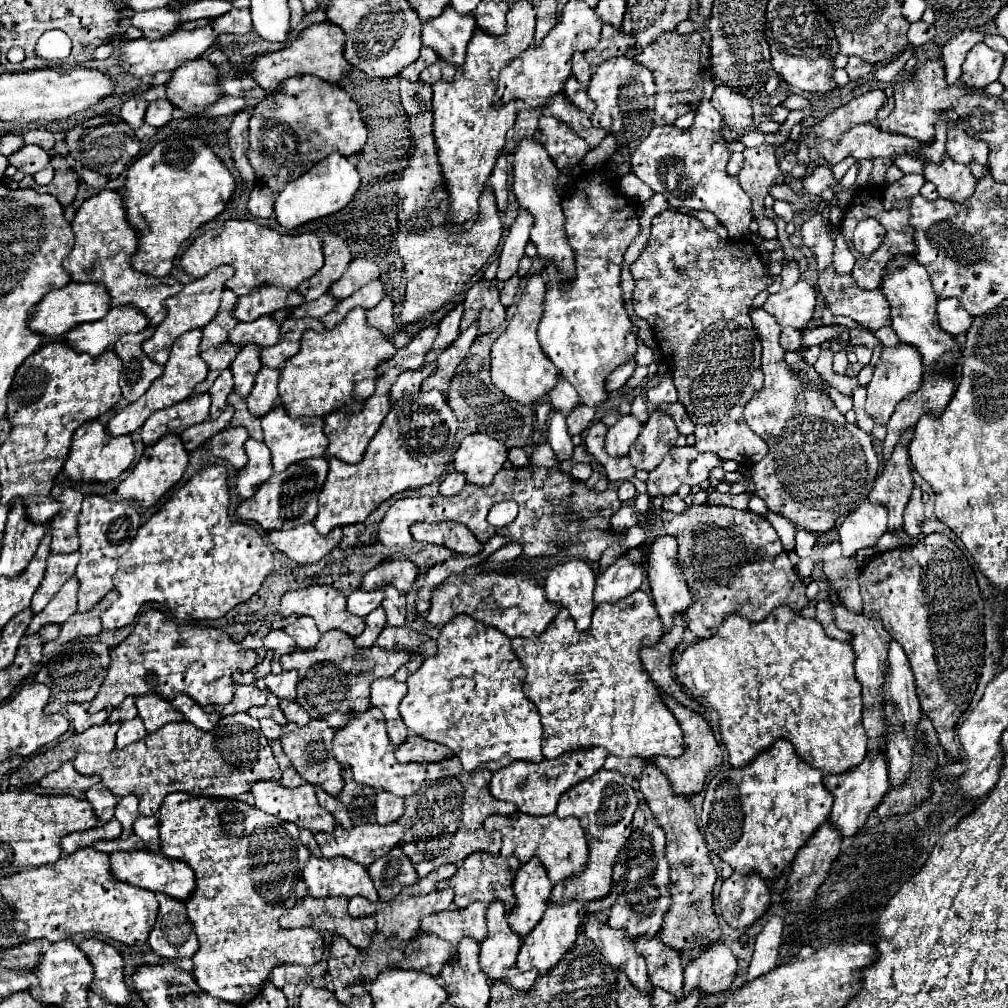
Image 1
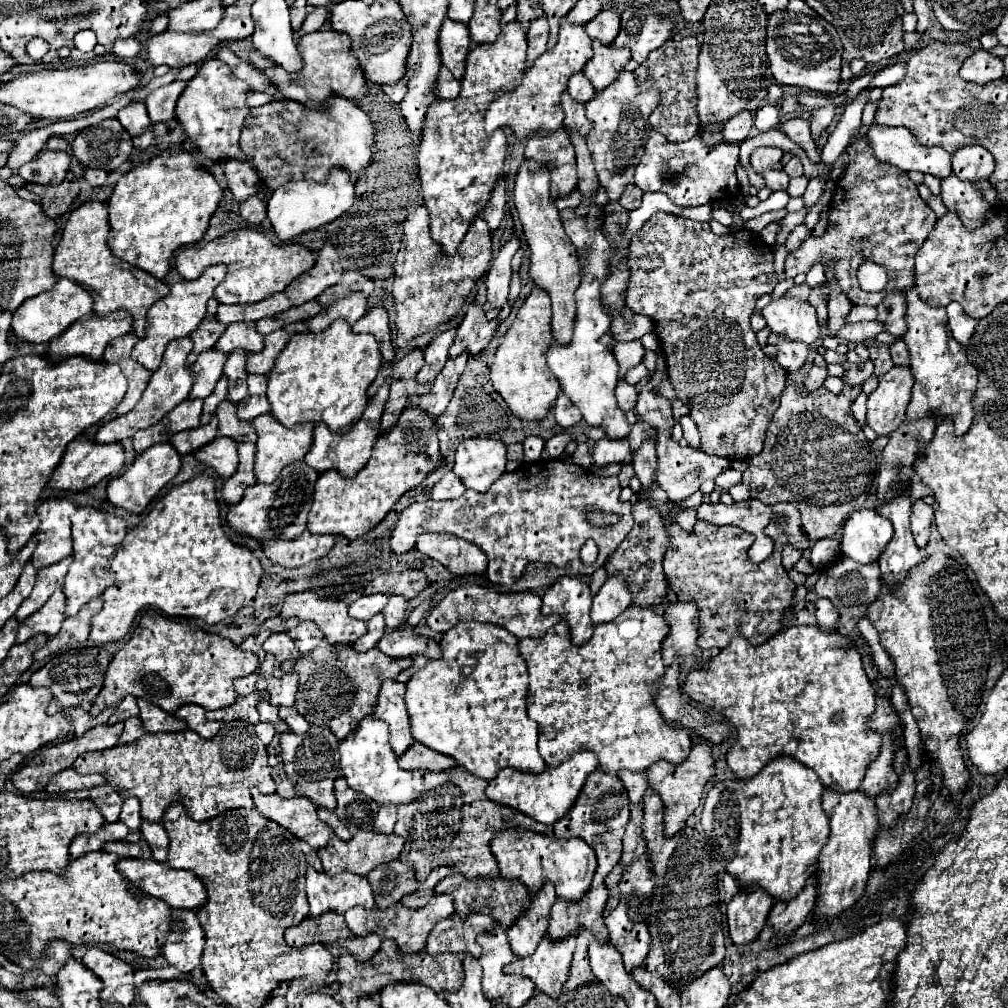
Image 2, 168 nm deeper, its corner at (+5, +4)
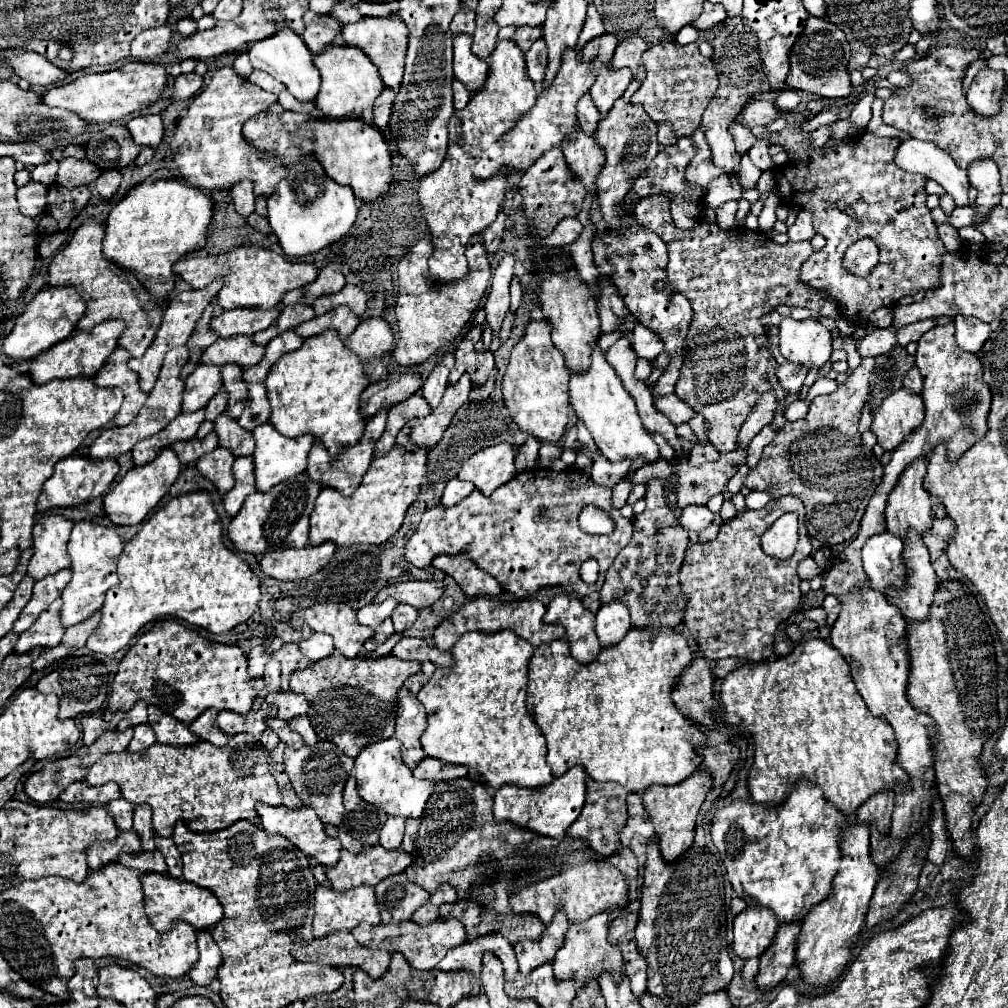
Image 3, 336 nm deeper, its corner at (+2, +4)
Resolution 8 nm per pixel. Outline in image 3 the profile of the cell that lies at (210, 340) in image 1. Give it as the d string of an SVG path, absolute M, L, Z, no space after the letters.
M209 305L209 307L203 311L201 319L199 319L197 325L195 325L193 335L191 335L189 341L187 341L187 349L191 351L191 357L189 357L187 365L183 367L183 371L181 371L181 379L187 379L187 377L193 373L193 369L201 363L201 353L203 353L209 345L213 345L213 343L219 339L219 337L209 329L211 317L213 317L213 305Z

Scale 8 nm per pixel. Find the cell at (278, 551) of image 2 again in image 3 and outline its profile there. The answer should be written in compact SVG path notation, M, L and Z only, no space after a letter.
M323 543L317 547L307 545L303 549L281 549L265 553L259 563L267 577L279 581L299 581L321 571L329 563L333 553L333 543Z

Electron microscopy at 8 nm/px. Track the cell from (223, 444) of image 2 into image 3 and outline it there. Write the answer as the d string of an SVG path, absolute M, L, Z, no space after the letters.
M217 447L213 453L201 457L201 461L195 463L195 467L199 469L199 473L209 479L217 491L223 495L227 493L229 489L233 489L235 481L233 481L233 473L231 473L231 465L233 465L235 457L227 451L227 449L221 449Z

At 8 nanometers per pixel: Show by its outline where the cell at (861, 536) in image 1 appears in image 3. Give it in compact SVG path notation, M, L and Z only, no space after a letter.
M889 535L871 537L863 547L863 569L873 589L887 593L889 589L901 589L905 585L905 561L903 541Z

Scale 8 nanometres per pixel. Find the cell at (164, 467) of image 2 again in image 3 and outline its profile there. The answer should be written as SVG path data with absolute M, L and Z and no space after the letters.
M171 449L161 451L155 461L151 461L143 467L129 469L127 475L113 487L113 491L103 497L105 515L111 519L113 525L137 525L137 523L145 521L147 515L153 511L153 507L161 501L161 497L165 493L169 493L169 487L179 477L179 471L181 471L179 457Z

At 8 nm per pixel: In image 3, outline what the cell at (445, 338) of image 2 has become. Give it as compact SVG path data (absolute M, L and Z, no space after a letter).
M447 353L439 363L437 367L433 369L433 373L429 375L429 379L423 383L423 397L429 401L431 409L435 409L447 389L447 377L449 377L449 371L453 369L455 365L455 357L453 353Z

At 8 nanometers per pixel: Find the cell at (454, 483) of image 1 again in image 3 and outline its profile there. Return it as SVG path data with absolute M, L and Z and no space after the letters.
M451 479L445 487L445 493L443 493L443 499L441 503L445 507L455 507L457 503L461 503L467 495L471 495L475 489L473 483L467 483L467 481L459 481L459 479Z

